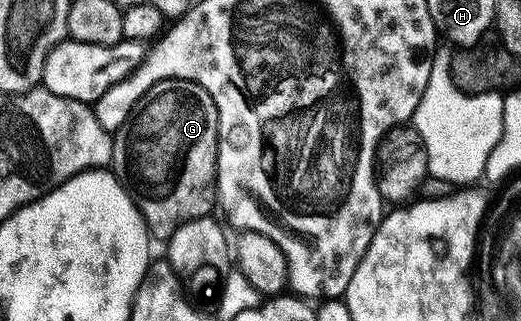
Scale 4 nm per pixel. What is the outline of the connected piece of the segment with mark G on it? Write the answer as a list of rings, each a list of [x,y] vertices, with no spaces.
[[[159,80],[157,84],[151,84],[147,92],[138,100],[137,106],[131,111],[129,118],[113,134],[113,160],[111,169],[117,175],[126,192],[131,196],[131,200],[137,205],[146,228],[149,229],[150,239],[161,241],[161,244],[168,243],[169,237],[183,224],[187,224],[196,218],[206,217],[210,213],[209,209],[215,206],[215,177],[217,166],[217,109],[211,100],[211,96],[199,84],[189,80]]]

